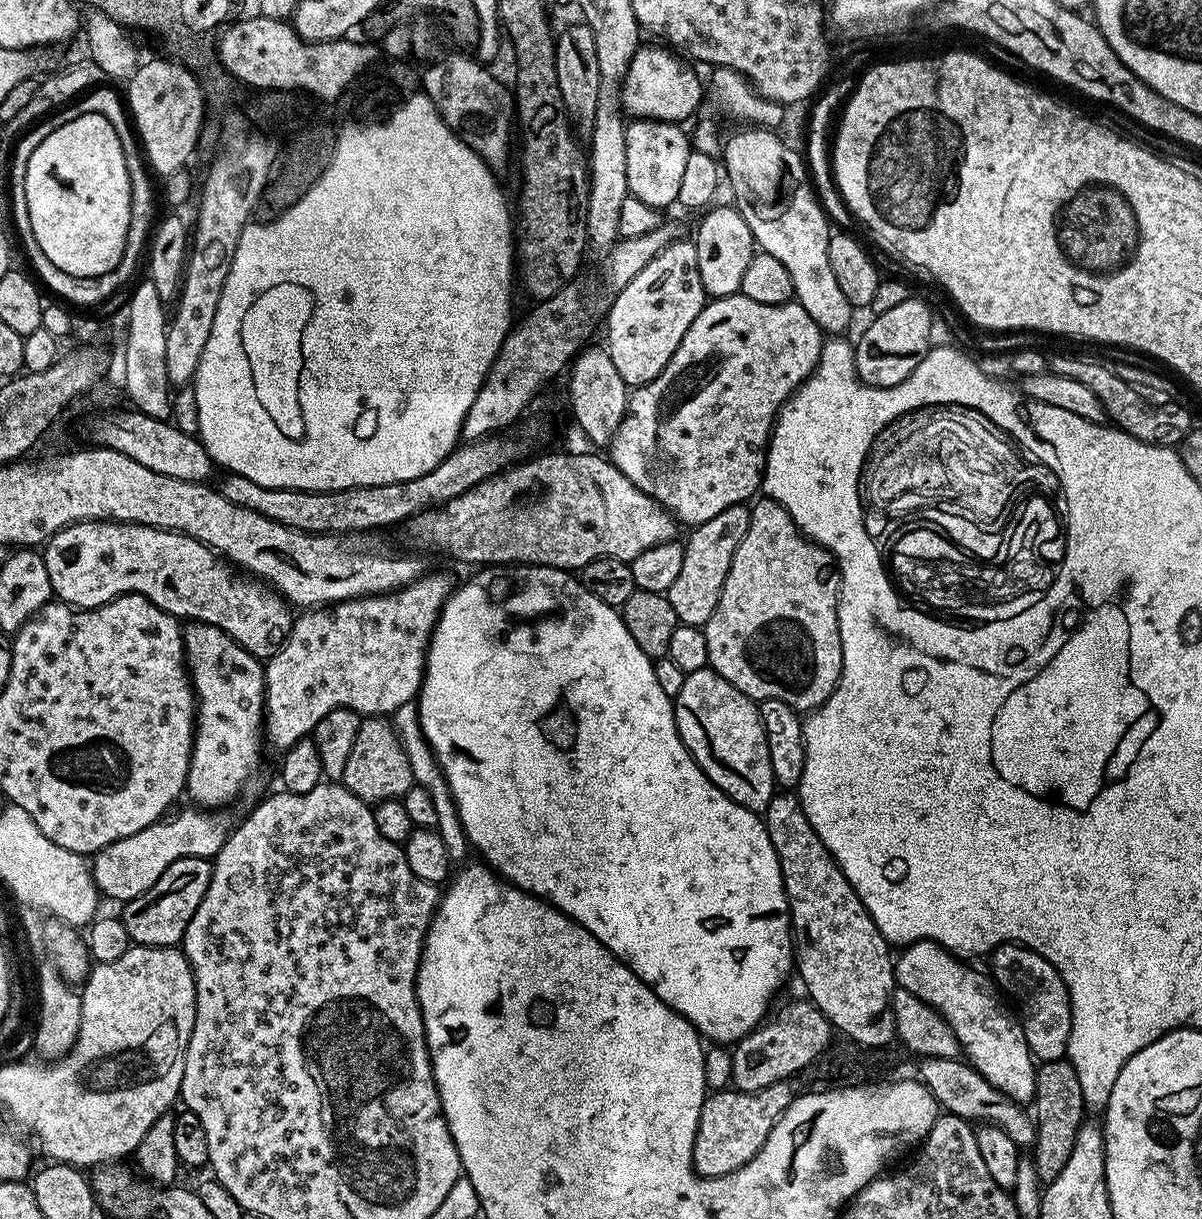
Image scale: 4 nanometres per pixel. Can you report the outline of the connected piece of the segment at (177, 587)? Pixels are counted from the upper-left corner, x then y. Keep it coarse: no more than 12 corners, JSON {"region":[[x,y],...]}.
{"region":[[84,520],[42,555],[55,599],[139,594],[257,658],[292,635],[265,581],[185,532]]}

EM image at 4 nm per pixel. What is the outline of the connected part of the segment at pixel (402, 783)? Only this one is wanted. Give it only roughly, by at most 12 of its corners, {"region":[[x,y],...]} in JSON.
{"region":[[384,716],[361,719],[342,777],[375,806],[414,787],[412,760]]}

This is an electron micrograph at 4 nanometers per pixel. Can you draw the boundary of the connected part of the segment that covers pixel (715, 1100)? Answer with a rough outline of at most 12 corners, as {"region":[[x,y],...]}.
{"region":[[788,1080],[705,1095],[692,1166],[728,1178],[755,1161],[793,1102]]}

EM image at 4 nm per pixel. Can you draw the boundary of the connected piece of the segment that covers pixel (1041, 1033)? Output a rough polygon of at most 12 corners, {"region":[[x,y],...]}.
{"region":[[1023,944],[992,949],[990,976],[1033,1057],[1065,1059],[1072,1003]]}

